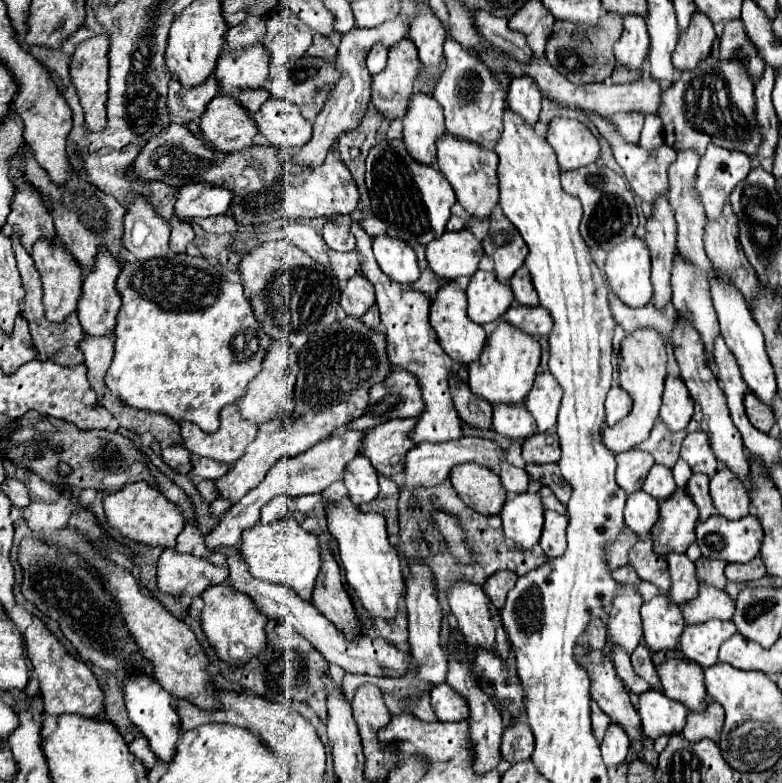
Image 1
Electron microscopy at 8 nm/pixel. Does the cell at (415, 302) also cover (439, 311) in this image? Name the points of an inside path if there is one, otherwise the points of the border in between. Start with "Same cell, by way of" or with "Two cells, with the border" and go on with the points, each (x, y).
Two cells, with the border (432, 299), (429, 316), (430, 325), (438, 334), (440, 345), (444, 348), (444, 351), (451, 355), (452, 359), (462, 364)

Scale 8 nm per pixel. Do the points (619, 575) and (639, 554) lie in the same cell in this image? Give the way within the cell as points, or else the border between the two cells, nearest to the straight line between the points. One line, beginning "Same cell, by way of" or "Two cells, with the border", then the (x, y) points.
Two cells, with the border (629, 564), (631, 564), (633, 570), (636, 572), (636, 575), (638, 575), (638, 577), (641, 580)

